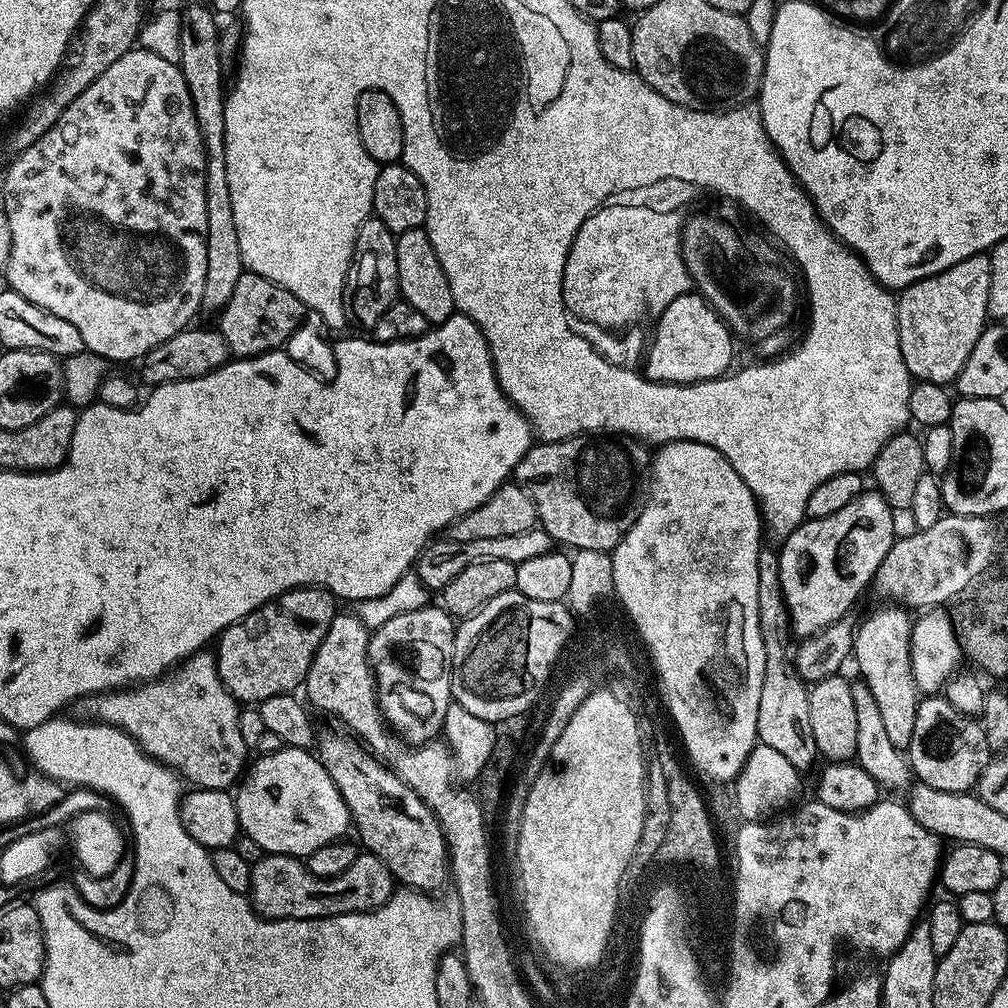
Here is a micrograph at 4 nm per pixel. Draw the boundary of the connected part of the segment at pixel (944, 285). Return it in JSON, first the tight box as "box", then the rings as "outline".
{"box":[896,255,992,385],"outline":[[[987,255],[967,256],[962,262],[950,266],[944,272],[930,278],[922,278],[899,293],[896,302],[896,321],[898,322],[898,342],[906,370],[917,381],[925,380],[931,384],[951,385],[956,375],[966,366],[974,342],[984,333],[989,323],[988,295],[992,281],[992,262]]]}

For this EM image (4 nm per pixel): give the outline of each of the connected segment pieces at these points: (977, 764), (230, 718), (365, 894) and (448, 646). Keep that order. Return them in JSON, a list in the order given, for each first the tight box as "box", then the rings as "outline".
[{"box":[906,694,990,792],"outline":[[[928,694],[920,700],[918,710],[914,714],[914,734],[906,749],[906,759],[910,765],[911,775],[919,783],[934,786],[934,790],[972,792],[979,785],[980,776],[988,765],[990,749],[979,719],[956,710],[944,694]]]},{"box":[74,650,246,790],"outline":[[[208,650],[196,652],[154,680],[114,692],[97,692],[74,705],[77,717],[121,728],[145,754],[171,768],[187,783],[189,780],[189,785],[225,790],[241,779],[246,768],[246,749],[238,731],[240,710],[241,705],[226,690],[218,674],[215,655]]]},{"box":[247,854,393,920],"outline":[[[264,854],[252,865],[247,895],[252,909],[266,920],[317,920],[347,912],[371,912],[374,908],[381,908],[392,897],[393,891],[392,871],[371,854],[357,855],[354,866],[342,870],[342,874],[334,878],[316,876],[303,859]]]},{"box":[368,606,454,746],"outline":[[[425,606],[400,613],[375,629],[368,638],[368,660],[372,663],[372,673],[376,679],[376,697],[380,703],[380,713],[387,720],[389,729],[407,744],[419,746],[435,740],[441,735],[446,710],[453,703],[452,698],[452,638],[454,620],[443,607]]]}]

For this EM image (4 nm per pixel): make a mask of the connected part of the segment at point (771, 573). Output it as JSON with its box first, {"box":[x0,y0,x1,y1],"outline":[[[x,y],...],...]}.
{"box":[757,548,818,772],"outline":[[[764,548],[759,554],[758,602],[759,629],[762,630],[763,649],[766,650],[766,670],[763,671],[762,695],[758,704],[757,739],[773,747],[796,769],[807,772],[818,760],[810,724],[809,689],[790,655],[791,620],[781,592],[780,557],[775,549]]]}

